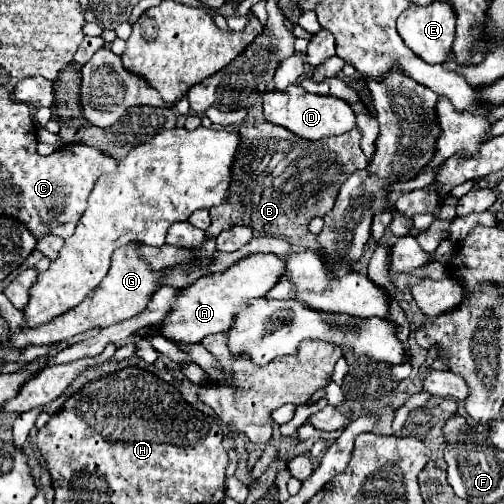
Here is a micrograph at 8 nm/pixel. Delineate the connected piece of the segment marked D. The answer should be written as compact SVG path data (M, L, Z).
M292 84L286 90L272 90L264 96L264 118L272 124L284 126L300 138L320 140L324 136L340 136L356 126L356 116L348 102L342 102L334 96L318 96L302 90L300 84Z

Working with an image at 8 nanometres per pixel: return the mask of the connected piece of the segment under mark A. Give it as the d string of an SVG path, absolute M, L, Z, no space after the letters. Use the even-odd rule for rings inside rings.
M252 254L224 272L208 274L198 278L194 284L182 288L174 302L174 308L164 316L164 320L154 326L158 334L174 344L198 344L208 334L226 332L234 320L236 310L248 306L250 300L262 298L284 272L284 262L276 254Z

